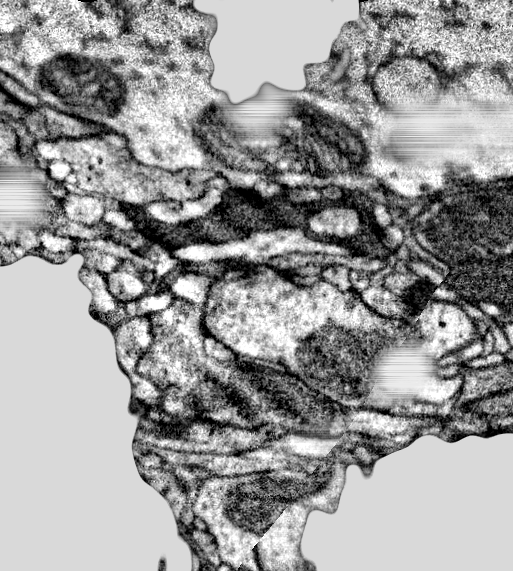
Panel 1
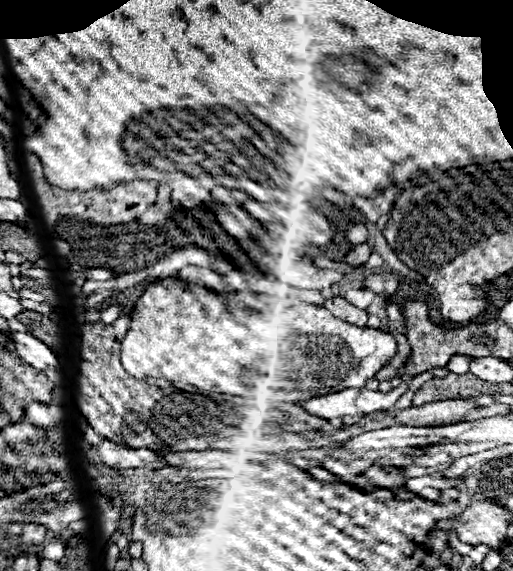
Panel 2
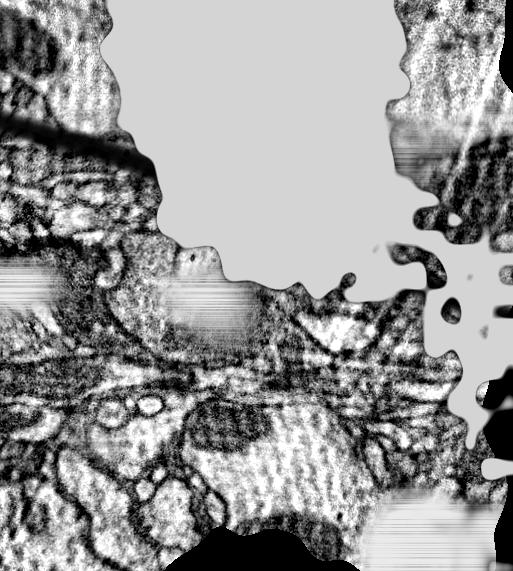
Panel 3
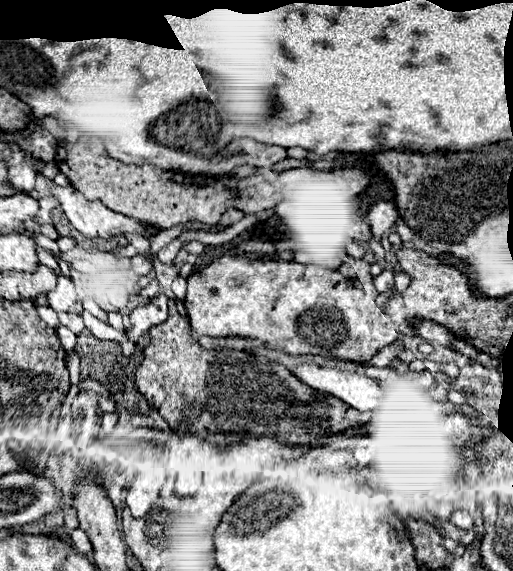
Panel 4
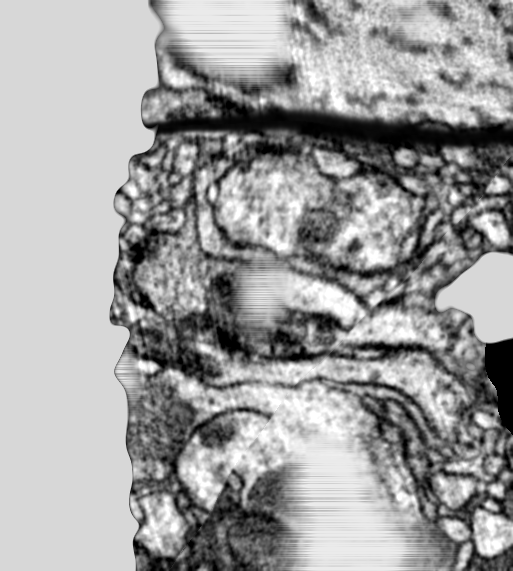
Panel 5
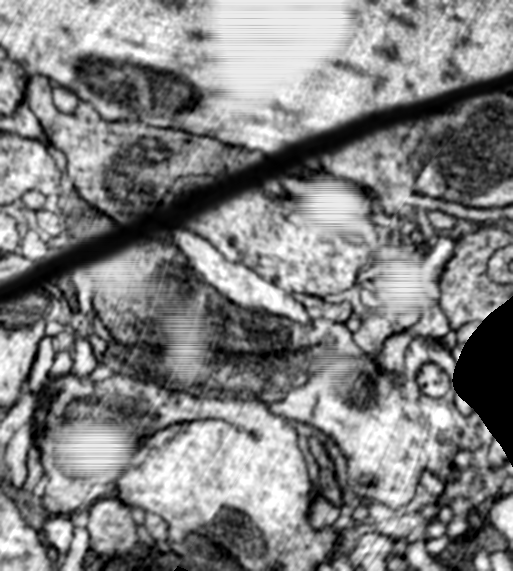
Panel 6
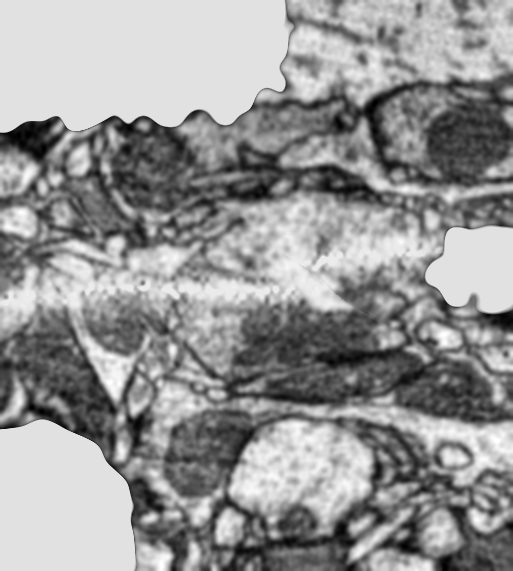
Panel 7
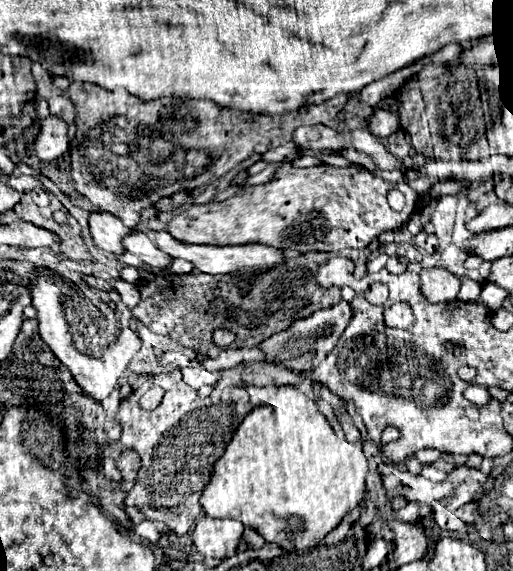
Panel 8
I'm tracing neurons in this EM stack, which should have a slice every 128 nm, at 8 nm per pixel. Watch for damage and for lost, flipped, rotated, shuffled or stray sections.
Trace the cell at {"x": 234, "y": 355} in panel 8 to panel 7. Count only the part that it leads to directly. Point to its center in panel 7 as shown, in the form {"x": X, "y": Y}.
{"x": 216, "y": 394}

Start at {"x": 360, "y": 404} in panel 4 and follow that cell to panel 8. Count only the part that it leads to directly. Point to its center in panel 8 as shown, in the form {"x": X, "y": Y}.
{"x": 228, "y": 260}

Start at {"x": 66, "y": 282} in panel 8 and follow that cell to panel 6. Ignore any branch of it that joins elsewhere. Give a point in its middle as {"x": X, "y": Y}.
{"x": 12, "y": 310}

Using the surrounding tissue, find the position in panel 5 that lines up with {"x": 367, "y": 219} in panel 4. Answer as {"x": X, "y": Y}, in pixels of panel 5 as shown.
{"x": 415, "y": 153}

